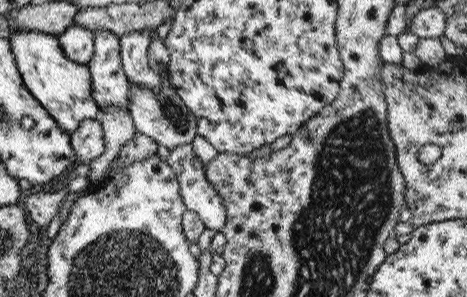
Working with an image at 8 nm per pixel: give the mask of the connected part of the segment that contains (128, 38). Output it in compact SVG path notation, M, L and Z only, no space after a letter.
M142 29L142 31L120 35L120 65L128 82L160 89L164 85L146 62L148 43L150 43L153 34L154 31L151 29Z

